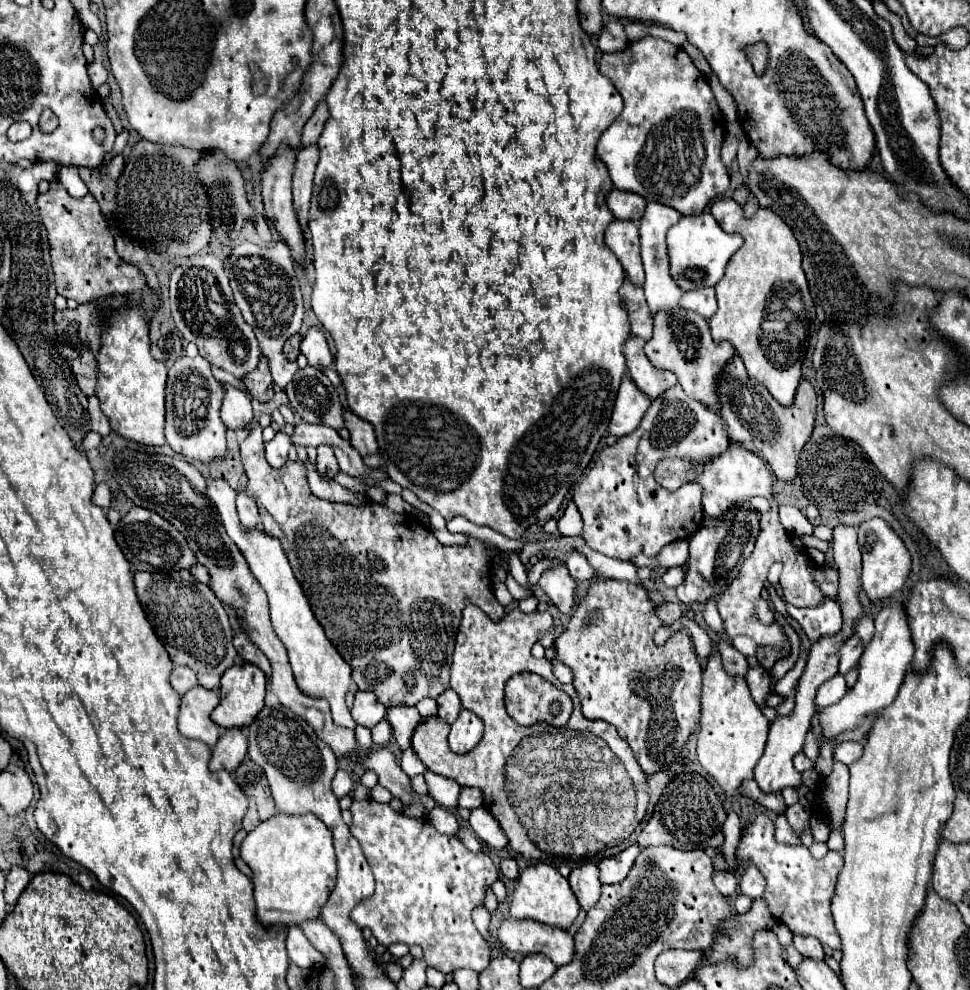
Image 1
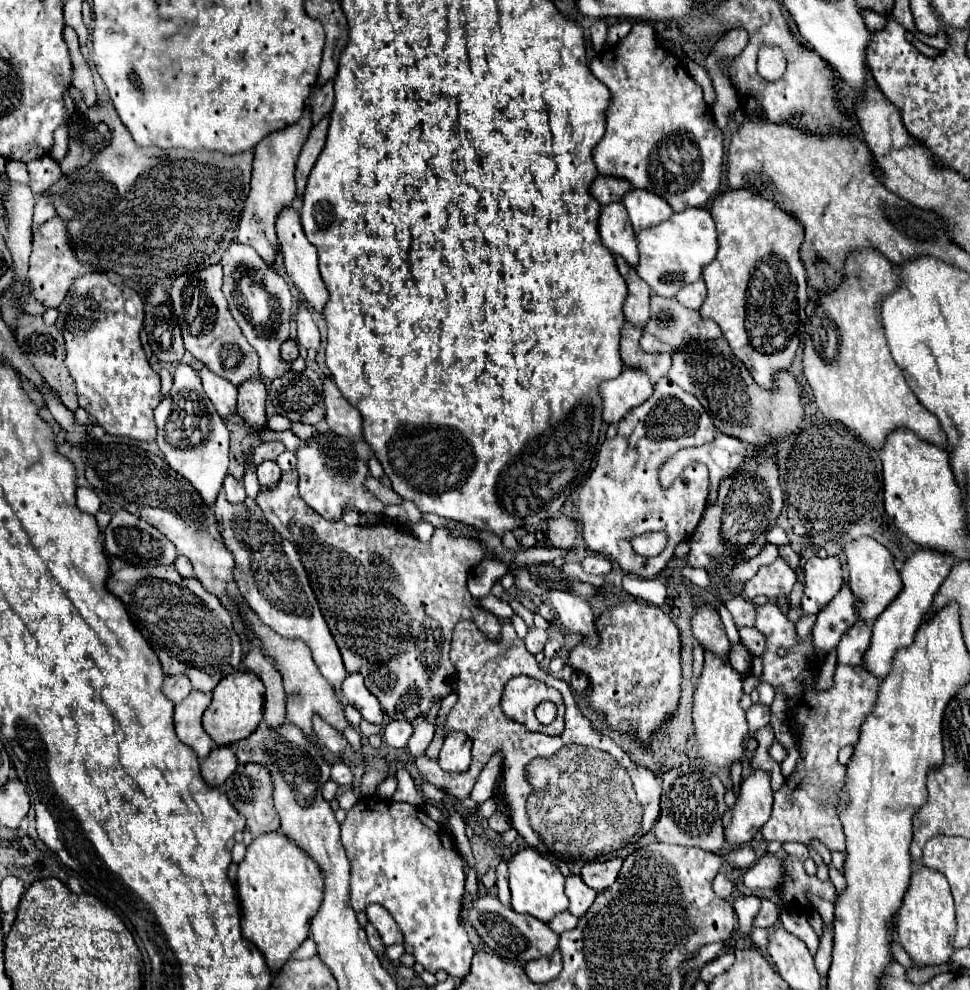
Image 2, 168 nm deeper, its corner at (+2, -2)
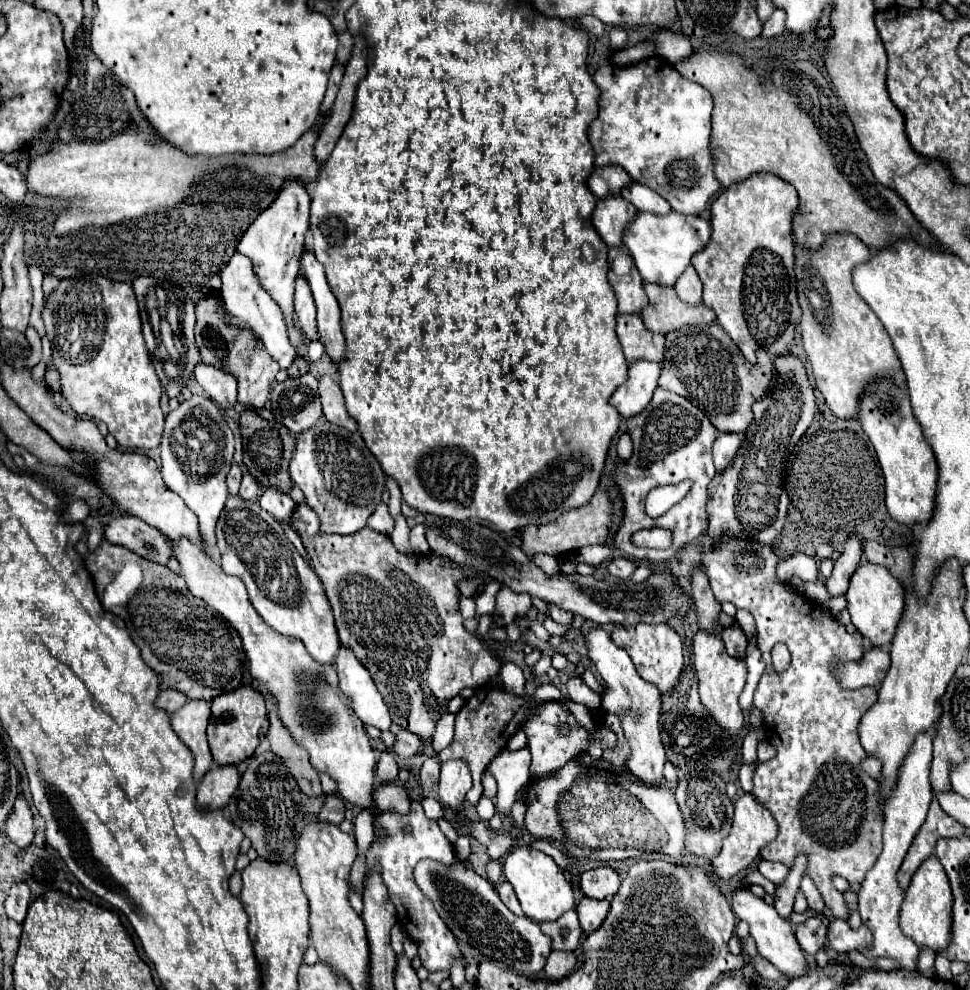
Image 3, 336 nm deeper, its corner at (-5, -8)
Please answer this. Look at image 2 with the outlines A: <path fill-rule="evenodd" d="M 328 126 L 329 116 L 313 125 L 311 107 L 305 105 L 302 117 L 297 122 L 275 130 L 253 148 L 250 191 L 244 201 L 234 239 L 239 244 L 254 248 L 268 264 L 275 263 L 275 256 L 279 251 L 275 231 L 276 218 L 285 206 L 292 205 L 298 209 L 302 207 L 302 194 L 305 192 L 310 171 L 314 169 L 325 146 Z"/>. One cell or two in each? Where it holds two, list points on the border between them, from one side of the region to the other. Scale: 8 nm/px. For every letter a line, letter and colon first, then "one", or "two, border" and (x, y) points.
A: two, border (313, 125), (309, 129), (307, 138), (295, 162), (295, 195), (292, 198), (291, 204)

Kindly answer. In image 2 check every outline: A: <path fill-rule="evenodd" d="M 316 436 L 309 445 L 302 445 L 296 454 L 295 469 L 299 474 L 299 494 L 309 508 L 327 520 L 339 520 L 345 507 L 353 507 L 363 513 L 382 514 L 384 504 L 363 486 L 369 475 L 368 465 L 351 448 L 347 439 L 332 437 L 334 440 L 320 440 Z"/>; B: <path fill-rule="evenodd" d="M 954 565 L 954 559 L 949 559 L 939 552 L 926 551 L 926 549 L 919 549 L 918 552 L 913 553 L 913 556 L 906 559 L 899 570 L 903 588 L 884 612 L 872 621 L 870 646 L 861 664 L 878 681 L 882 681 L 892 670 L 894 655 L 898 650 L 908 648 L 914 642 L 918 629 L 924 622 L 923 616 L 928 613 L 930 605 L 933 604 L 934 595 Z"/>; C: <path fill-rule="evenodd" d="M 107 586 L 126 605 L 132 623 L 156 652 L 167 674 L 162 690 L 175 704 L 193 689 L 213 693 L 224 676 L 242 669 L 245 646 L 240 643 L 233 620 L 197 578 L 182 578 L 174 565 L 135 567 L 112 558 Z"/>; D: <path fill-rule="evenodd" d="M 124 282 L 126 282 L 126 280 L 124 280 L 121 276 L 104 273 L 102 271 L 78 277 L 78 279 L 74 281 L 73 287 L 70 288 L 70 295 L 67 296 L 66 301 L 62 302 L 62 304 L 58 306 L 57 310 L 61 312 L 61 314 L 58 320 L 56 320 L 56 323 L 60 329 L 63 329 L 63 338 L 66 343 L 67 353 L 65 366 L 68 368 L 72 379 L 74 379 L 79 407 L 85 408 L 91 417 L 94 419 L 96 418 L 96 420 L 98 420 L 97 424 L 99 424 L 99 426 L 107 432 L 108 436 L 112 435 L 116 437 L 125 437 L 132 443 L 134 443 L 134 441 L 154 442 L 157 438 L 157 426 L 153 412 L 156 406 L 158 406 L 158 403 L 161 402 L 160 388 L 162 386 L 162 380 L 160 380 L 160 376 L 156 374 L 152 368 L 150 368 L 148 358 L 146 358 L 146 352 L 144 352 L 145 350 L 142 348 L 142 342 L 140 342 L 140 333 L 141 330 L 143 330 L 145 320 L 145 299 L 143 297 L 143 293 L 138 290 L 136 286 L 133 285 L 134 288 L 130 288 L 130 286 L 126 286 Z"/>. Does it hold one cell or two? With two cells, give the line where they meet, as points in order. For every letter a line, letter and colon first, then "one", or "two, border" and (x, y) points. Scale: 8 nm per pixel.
A: one
B: one
C: two, border (167, 675), (183, 673), (193, 688)
D: one

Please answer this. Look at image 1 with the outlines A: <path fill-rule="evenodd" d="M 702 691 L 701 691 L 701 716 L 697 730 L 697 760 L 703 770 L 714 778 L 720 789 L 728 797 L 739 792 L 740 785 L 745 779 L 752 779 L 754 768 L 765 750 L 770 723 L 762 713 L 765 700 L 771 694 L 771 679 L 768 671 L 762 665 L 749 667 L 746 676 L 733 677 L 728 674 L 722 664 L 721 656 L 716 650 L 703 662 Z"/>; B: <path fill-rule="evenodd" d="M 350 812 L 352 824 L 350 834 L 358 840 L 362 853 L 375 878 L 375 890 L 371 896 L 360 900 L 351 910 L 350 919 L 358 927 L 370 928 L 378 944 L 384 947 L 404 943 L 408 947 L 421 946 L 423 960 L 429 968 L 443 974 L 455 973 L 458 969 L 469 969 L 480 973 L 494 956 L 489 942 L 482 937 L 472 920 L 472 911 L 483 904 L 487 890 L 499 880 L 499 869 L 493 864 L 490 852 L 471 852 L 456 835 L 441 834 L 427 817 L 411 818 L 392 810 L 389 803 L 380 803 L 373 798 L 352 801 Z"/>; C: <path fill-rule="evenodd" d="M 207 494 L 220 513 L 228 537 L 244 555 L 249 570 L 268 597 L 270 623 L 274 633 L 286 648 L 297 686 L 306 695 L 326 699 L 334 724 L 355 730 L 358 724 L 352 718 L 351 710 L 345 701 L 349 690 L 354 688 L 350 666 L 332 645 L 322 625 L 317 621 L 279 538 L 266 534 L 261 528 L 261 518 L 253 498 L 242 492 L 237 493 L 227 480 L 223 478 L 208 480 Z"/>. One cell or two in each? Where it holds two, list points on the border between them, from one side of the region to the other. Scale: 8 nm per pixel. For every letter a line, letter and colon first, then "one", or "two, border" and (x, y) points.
A: two, border (744, 677), (752, 700), (761, 709)
B: one
C: two, border (237, 493), (234, 502), (239, 520), (249, 528), (259, 526)

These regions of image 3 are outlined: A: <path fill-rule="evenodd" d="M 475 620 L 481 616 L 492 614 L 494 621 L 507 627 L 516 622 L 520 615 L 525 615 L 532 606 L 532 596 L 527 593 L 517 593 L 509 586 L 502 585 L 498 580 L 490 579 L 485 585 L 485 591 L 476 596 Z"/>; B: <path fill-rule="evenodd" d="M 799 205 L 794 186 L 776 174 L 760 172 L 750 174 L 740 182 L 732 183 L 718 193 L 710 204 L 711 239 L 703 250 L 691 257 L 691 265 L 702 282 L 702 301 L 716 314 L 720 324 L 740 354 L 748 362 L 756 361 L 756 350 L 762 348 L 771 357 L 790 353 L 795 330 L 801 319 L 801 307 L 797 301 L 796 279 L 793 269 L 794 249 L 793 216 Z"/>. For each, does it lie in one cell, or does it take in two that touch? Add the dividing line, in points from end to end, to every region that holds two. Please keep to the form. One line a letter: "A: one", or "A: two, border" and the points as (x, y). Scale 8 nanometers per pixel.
A: two, border (502, 585), (495, 593), (495, 607), (492, 615)
B: one

